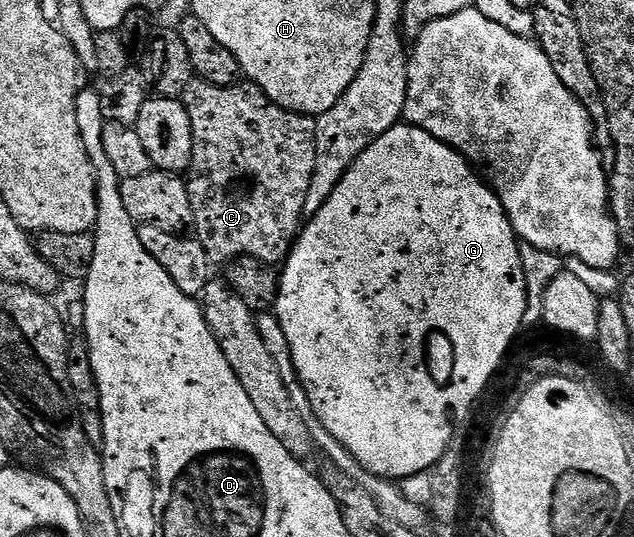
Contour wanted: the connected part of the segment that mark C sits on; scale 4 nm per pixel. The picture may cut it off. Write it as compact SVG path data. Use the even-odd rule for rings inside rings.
M193 77L190 88L186 88L182 99L185 108L188 109L190 124L194 132L194 152L192 164L186 174L190 200L194 208L194 234L200 239L202 248L206 248L209 258L213 260L231 260L234 258L257 258L263 262L280 264L287 259L292 251L292 246L302 229L302 223L306 218L308 205L308 193L314 176L314 164L316 163L316 118L306 114L296 114L292 110L283 110L274 100L266 96L261 86L254 86L247 80L241 80L235 86L219 86L210 84L205 78Z

